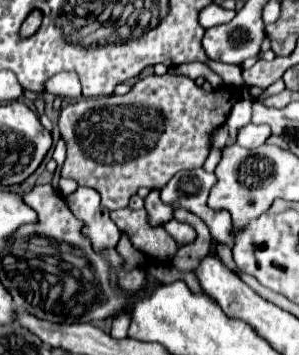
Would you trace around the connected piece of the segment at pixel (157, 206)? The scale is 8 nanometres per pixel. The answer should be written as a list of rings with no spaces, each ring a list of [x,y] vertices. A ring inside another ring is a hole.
[[[151,191],[147,197],[145,197],[145,209],[149,213],[149,221],[153,227],[157,225],[163,225],[171,219],[173,215],[173,209],[169,209],[169,205],[165,205],[161,199],[159,199],[159,191]]]

